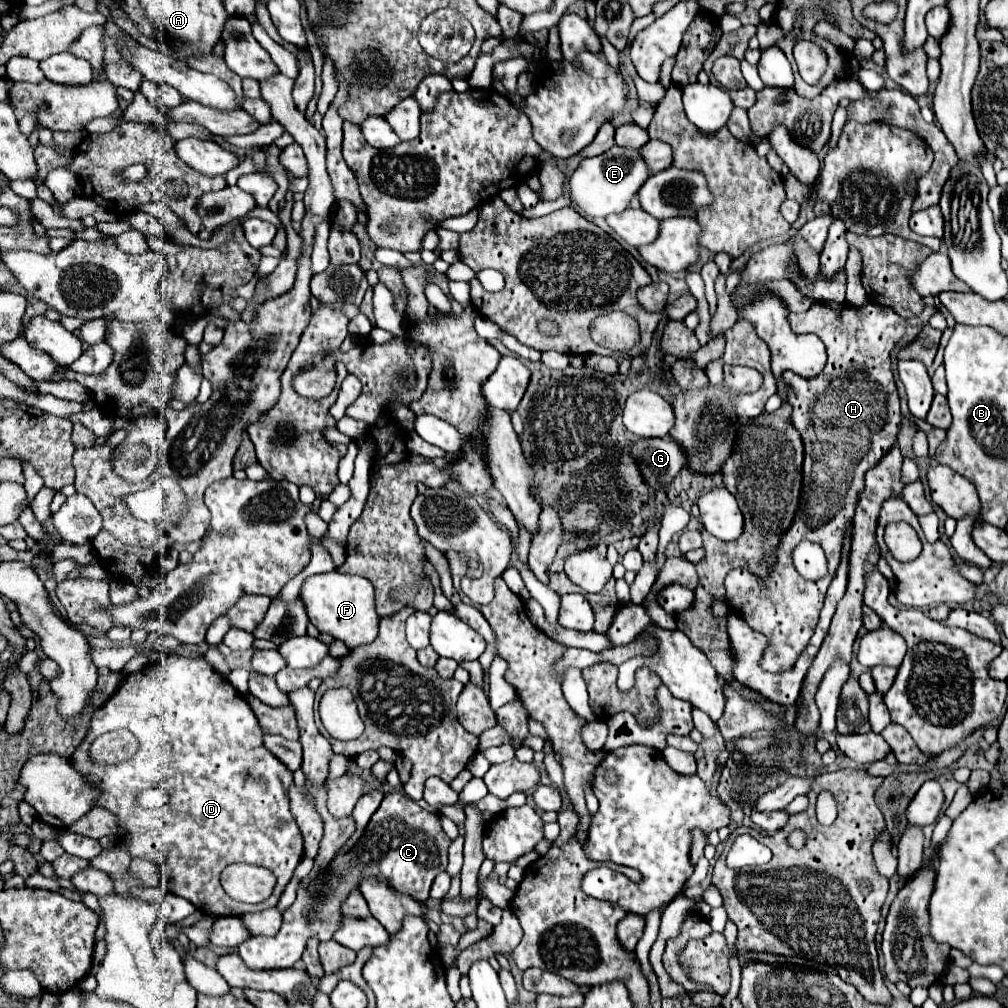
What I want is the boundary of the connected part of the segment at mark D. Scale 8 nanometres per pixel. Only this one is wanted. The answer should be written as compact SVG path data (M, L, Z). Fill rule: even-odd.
M166 656L158 664L148 664L142 670L124 676L118 690L92 714L90 730L72 758L78 770L102 788L98 806L116 814L124 826L126 836L120 844L126 846L132 858L154 860L162 868L164 888L168 892L190 900L198 910L210 916L242 916L276 906L296 864L304 856L304 840L290 812L288 792L292 786L292 772L264 746L264 736L246 698L232 688L228 678L214 672L204 658ZM118 728L126 728L136 736L140 744L138 752L120 764L94 762L88 752L94 738ZM144 788L162 788L170 796L168 804L158 810L136 808L134 796ZM236 862L268 868L278 880L274 894L260 904L232 900L220 886L220 872Z

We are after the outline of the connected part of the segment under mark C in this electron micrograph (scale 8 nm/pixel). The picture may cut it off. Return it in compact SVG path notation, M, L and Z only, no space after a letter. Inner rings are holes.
M388 792L380 804L380 810L370 820L370 826L364 830L362 838L348 854L338 854L322 874L314 872L302 882L302 888L312 892L314 900L310 906L290 906L284 914L282 928L274 938L248 938L238 946L238 954L252 970L272 970L272 968L292 968L306 946L310 936L326 942L332 938L334 930L340 926L340 902L346 894L360 886L360 880L366 876L380 876L392 888L412 896L418 902L428 900L430 886L434 878L444 872L448 864L448 846L450 838L440 826L440 818L434 812L420 808L404 792Z

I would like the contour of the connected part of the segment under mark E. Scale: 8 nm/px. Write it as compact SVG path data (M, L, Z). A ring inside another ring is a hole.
M612 146L606 154L584 158L580 166L574 170L574 174L568 178L572 208L584 218L596 218L596 216L622 212L628 208L628 202L632 200L632 196L636 196L636 192L646 182L646 178L648 178L646 164L642 162L638 150Z

